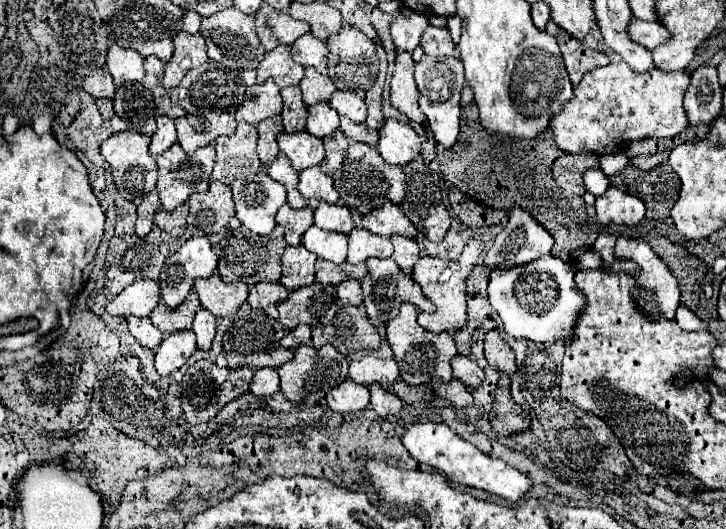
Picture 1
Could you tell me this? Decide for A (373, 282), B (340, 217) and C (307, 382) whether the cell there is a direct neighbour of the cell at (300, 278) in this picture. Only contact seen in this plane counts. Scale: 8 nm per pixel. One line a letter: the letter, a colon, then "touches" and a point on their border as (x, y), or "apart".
A: apart
B: apart
C: apart

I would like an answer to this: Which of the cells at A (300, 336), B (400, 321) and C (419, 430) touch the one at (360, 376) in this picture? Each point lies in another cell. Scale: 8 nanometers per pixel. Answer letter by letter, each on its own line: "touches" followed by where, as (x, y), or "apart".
A: apart
B: touches (398, 369)
C: apart

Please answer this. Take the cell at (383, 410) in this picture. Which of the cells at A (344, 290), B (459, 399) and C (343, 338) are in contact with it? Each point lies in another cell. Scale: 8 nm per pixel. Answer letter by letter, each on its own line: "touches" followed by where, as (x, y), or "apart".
A: apart
B: apart
C: apart

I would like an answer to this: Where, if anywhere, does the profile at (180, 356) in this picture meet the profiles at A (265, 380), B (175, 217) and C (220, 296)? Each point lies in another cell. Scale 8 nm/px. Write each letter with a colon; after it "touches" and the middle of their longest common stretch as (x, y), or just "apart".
A: apart
B: apart
C: apart

